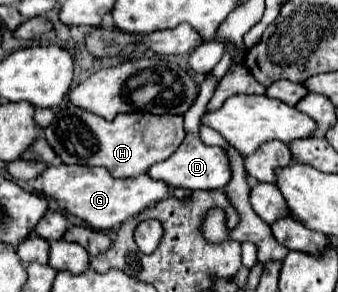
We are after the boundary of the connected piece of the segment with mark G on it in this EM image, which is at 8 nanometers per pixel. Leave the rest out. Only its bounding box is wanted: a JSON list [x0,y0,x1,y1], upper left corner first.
[35,166,169,230]

